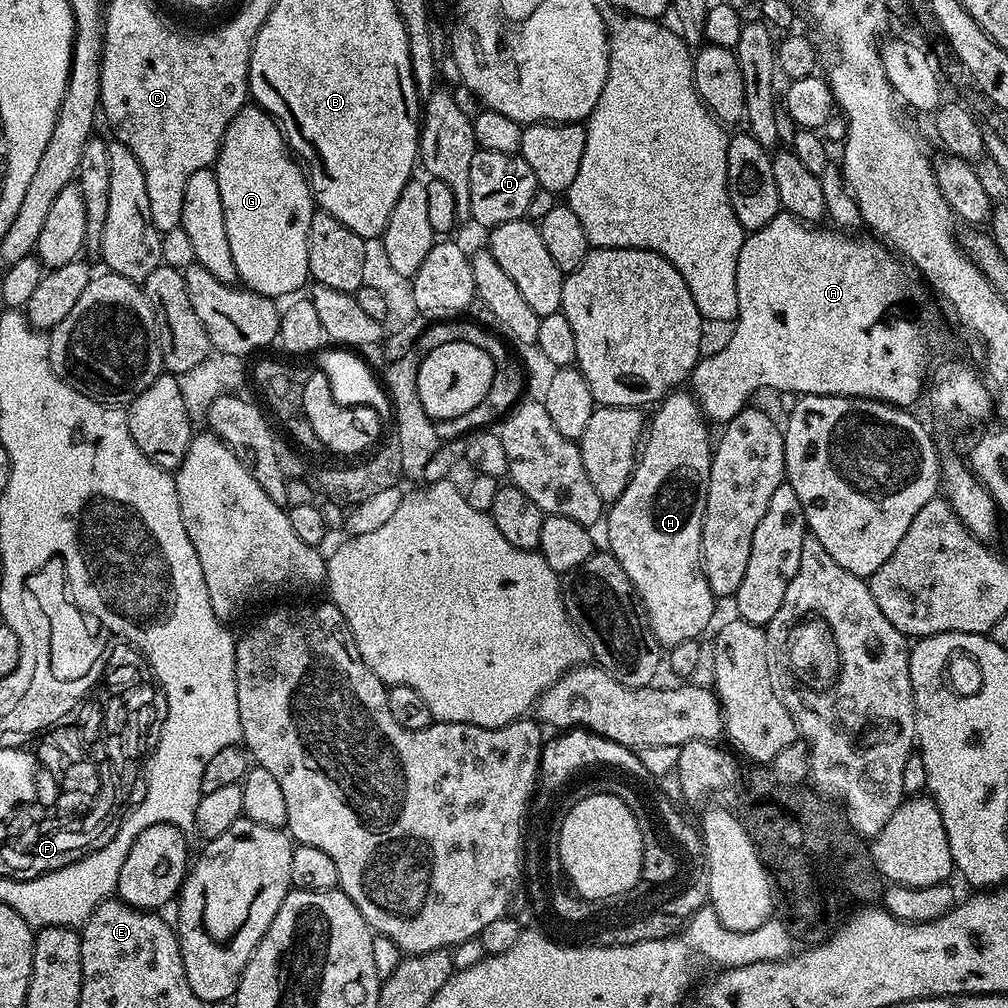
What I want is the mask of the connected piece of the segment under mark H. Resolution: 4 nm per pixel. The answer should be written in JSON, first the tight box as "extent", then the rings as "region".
{"extent":[606,391,718,646],"region":[[[673,391],[659,401],[655,409],[657,412],[650,416],[650,435],[643,441],[636,457],[636,468],[630,482],[620,497],[611,501],[606,512],[607,551],[620,563],[622,570],[626,570],[644,606],[648,625],[664,646],[703,637],[703,632],[712,624],[712,615],[718,604],[717,597],[710,590],[710,582],[706,582],[704,563],[700,561],[702,522],[706,510],[706,490],[710,490],[710,466],[714,448],[710,440],[708,444],[709,425],[695,395],[685,392]]]}

